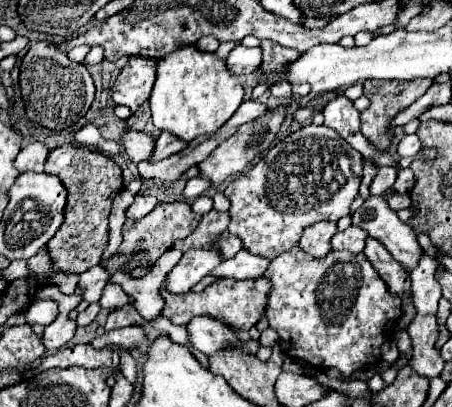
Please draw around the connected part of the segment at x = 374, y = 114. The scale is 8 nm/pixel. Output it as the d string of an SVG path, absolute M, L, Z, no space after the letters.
M417 78L417 80L409 80L409 82L387 82L387 80L365 80L363 88L365 88L365 96L371 100L371 106L361 112L361 130L363 134L381 150L387 150L387 146L391 144L391 130L387 130L387 122L391 122L391 118L395 114L399 114L399 110L407 108L411 102L415 102L417 98L421 98L423 92L429 90L429 86L433 84L433 78Z

